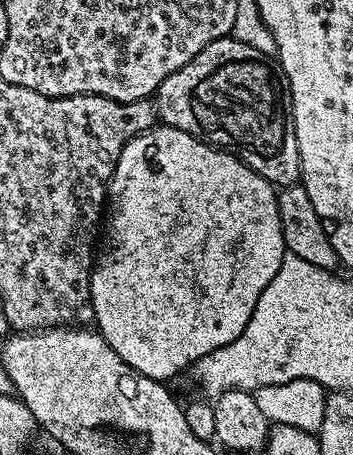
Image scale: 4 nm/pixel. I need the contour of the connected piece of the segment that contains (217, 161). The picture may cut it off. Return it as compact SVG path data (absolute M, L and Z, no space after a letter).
M155 125L124 145L110 178L104 208L104 234L100 239L94 270L90 272L90 308L94 311L96 330L104 337L104 341L108 341L108 345L112 345L112 349L116 349L116 353L120 353L124 362L132 365L132 369L144 373L144 377L170 381L173 375L180 374L182 370L183 374L193 367L196 361L200 361L200 357L236 341L236 337L244 333L244 325L248 325L248 321L252 321L252 313L256 313L256 301L260 301L260 293L268 289L287 253L280 223L278 191L274 184L260 177L260 173L221 147L214 147L203 139L192 137L184 129Z

